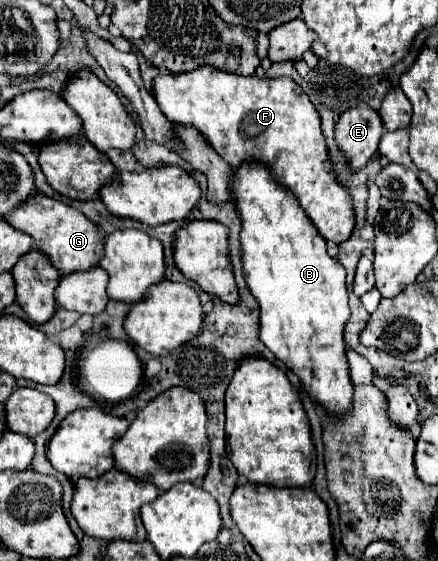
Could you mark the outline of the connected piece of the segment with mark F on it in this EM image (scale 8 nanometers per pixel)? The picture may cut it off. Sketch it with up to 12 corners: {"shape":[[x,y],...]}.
{"shape":[[159,75],[169,121],[231,167],[267,163],[327,241],[355,227],[293,79]]}

